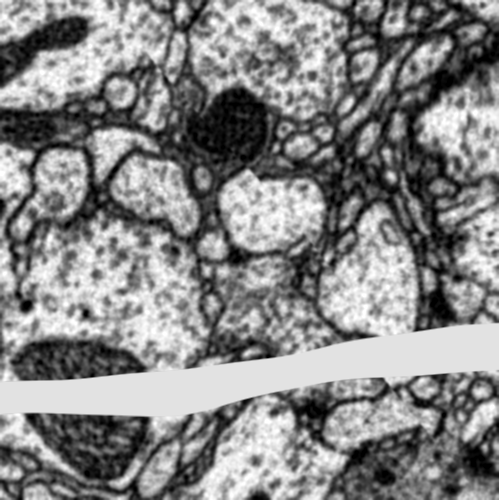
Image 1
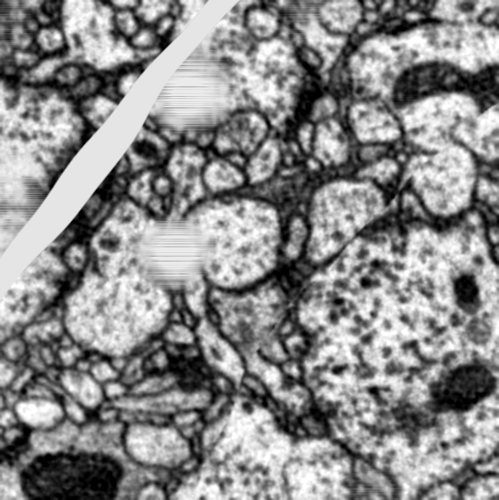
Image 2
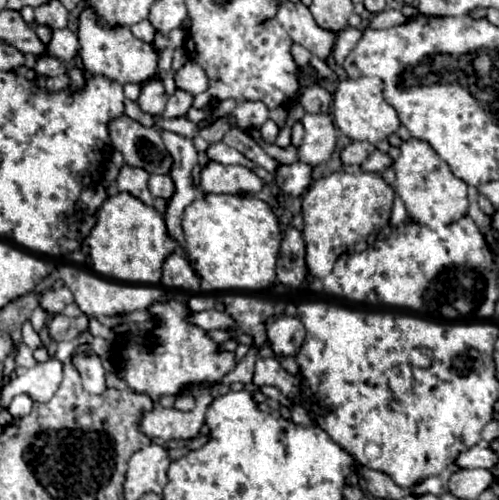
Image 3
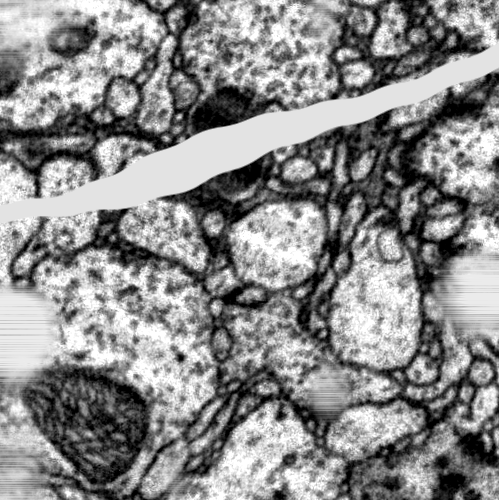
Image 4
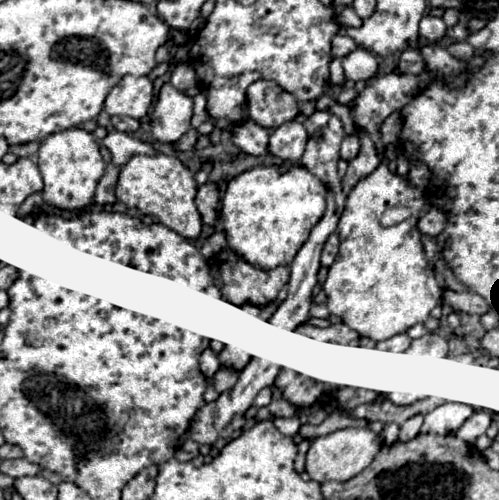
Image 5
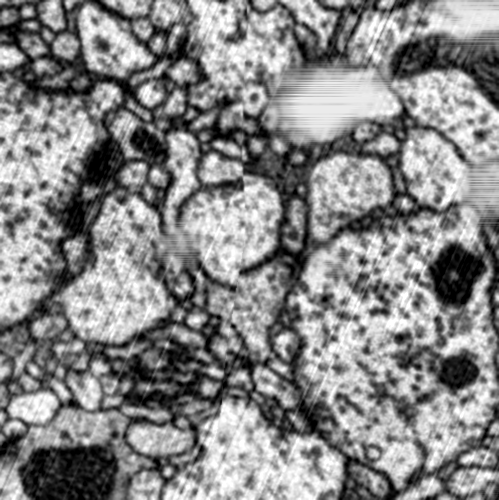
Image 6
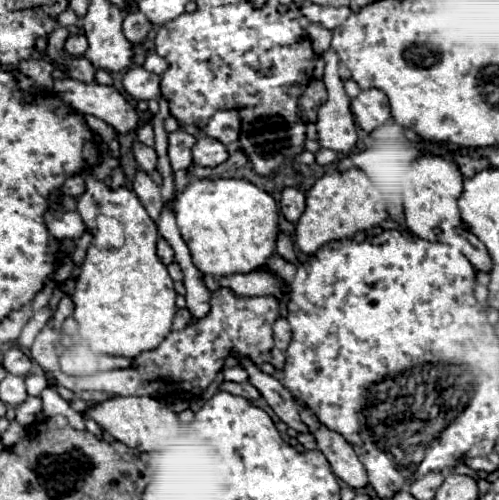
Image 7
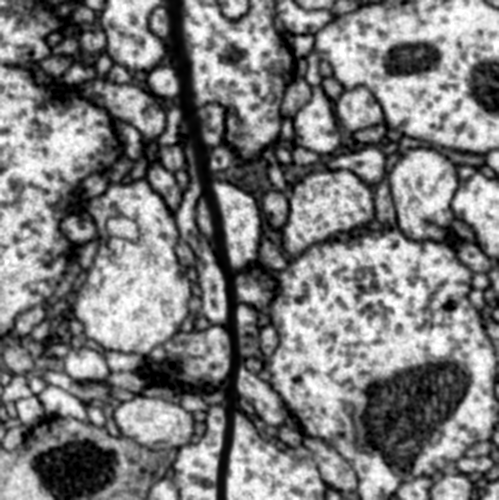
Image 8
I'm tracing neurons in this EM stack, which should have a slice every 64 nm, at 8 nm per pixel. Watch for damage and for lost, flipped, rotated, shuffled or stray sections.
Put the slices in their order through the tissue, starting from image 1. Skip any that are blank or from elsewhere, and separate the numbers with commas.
1, 4, 7, 8, 5, 2, 6, 3

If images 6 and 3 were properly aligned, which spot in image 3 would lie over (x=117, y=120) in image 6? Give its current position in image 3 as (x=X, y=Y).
(x=116, y=124)

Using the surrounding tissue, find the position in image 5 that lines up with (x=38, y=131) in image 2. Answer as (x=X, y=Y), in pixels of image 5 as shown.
(x=444, y=121)

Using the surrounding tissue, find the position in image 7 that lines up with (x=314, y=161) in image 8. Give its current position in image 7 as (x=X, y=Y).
(x=331, y=159)

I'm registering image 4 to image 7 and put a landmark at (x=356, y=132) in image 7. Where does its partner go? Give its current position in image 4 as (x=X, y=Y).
(x=138, y=117)

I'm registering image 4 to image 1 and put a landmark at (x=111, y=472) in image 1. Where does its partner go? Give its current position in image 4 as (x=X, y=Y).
(x=118, y=470)

